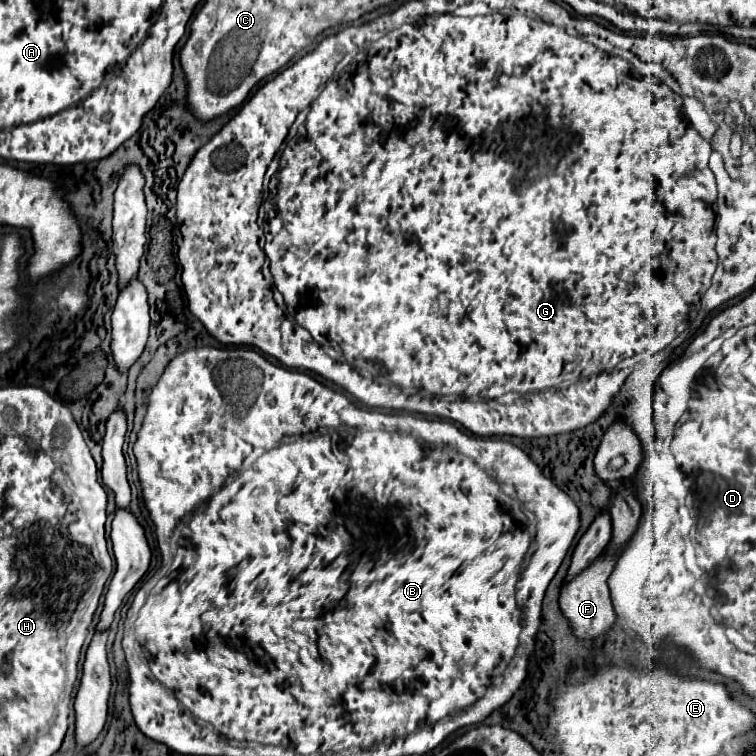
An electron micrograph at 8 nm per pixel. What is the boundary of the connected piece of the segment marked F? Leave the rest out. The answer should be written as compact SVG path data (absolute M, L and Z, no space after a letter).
M599 556L585 572L575 576L575 580L571 580L569 584L565 584L561 588L559 608L561 608L563 616L567 618L571 632L583 642L595 640L595 638L607 634L611 630L611 626L615 624L615 612L613 612L613 604L609 600L609 588L607 588L607 578L613 572L615 562L617 562L617 556L611 556L611 558Z

